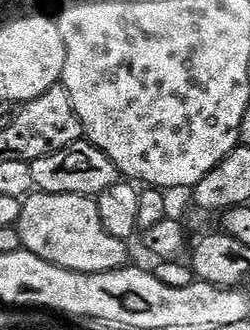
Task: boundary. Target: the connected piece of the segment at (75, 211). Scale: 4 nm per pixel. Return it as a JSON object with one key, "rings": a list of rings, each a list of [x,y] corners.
{"rings":[[[32,193],[23,200],[17,226],[23,247],[58,267],[85,273],[105,273],[128,266],[128,244],[110,235],[105,225],[101,225],[98,202],[86,195]]]}

